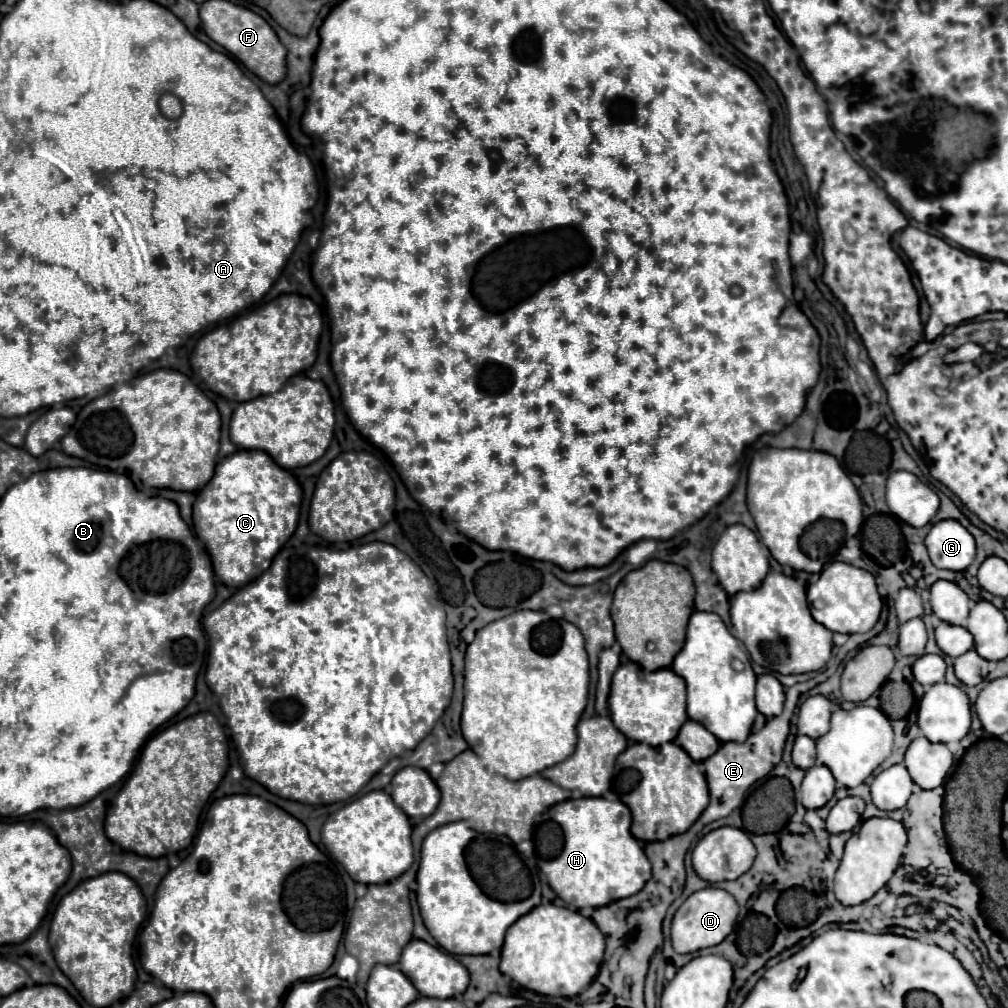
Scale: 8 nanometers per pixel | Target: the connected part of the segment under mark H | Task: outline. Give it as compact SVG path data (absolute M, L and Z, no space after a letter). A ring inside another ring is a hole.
M604 797L568 799L546 813L534 831L538 867L552 891L576 909L596 909L638 893L652 877L650 861L630 833L630 809Z

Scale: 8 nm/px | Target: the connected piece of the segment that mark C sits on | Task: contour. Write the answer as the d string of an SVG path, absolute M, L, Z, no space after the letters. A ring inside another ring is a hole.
M236 451L224 457L216 465L216 473L210 479L210 483L202 491L198 491L194 503L194 519L192 519L196 535L206 545L212 557L214 573L218 575L218 579L228 587L242 587L248 581L260 577L270 567L280 547L283 547L294 533L298 525L300 503L302 503L302 491L298 481L286 469L274 465L274 461L266 457L266 453ZM272 539L278 539L278 545L272 545Z

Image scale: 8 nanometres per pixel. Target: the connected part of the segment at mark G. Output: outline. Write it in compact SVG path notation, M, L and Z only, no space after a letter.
M944 519L932 525L926 535L926 549L936 567L950 571L968 569L976 555L974 537L954 519Z

